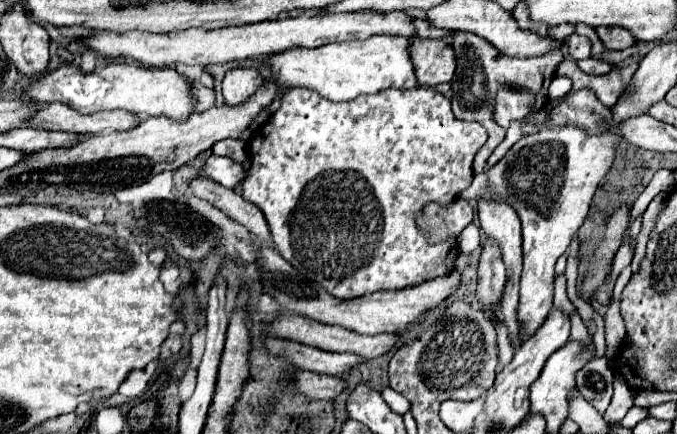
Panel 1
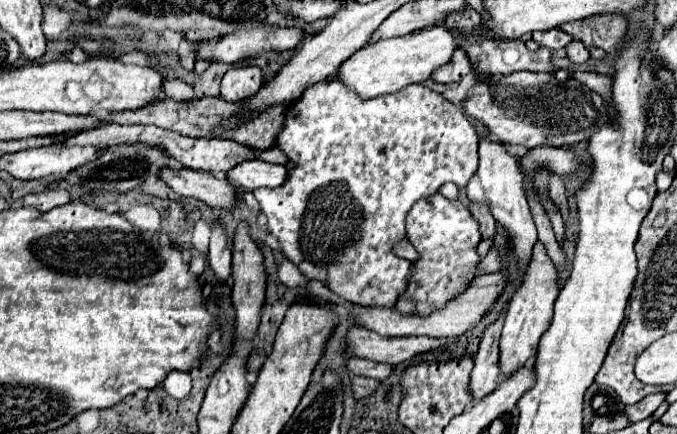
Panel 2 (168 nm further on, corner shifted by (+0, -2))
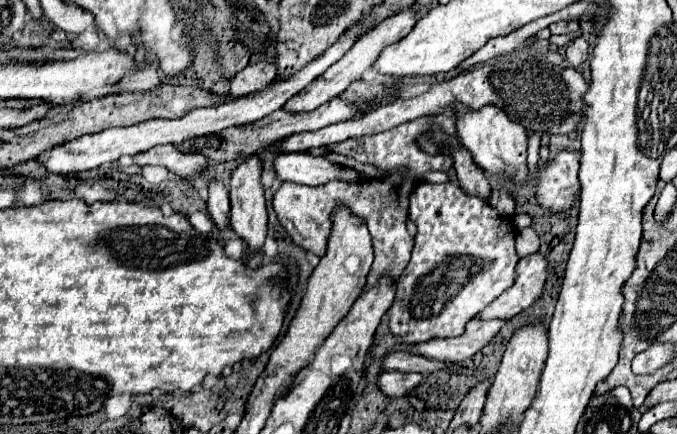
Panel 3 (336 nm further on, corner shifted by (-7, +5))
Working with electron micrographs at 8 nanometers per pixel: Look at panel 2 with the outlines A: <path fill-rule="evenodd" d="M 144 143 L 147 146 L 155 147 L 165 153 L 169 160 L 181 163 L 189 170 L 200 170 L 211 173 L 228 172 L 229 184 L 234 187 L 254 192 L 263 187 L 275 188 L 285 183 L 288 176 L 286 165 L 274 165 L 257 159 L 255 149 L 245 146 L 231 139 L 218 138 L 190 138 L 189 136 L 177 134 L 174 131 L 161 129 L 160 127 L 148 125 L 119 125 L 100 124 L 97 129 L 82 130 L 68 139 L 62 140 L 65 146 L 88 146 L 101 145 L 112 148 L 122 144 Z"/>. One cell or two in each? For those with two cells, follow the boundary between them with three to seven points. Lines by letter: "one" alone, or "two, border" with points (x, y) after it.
A: two, border (256, 158), (239, 162), (229, 172)

